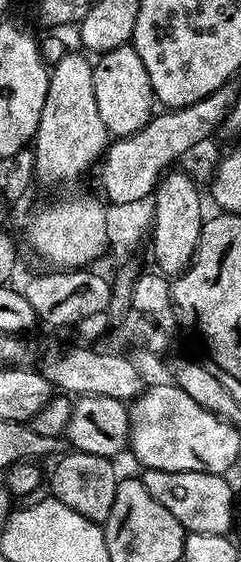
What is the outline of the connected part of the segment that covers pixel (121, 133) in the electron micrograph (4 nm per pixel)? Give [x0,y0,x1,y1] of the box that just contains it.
[92,45,154,138]

